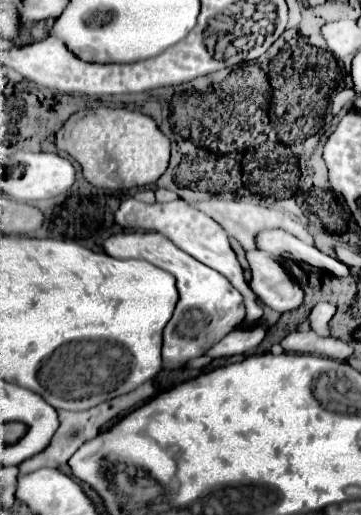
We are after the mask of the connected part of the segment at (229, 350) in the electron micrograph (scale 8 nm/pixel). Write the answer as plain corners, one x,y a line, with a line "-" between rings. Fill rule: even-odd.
261,325
249,327
249,329
237,329
235,333
229,333
223,341
213,345
209,351
205,351
207,357
231,357
231,355
243,355
251,353
265,337
265,329

